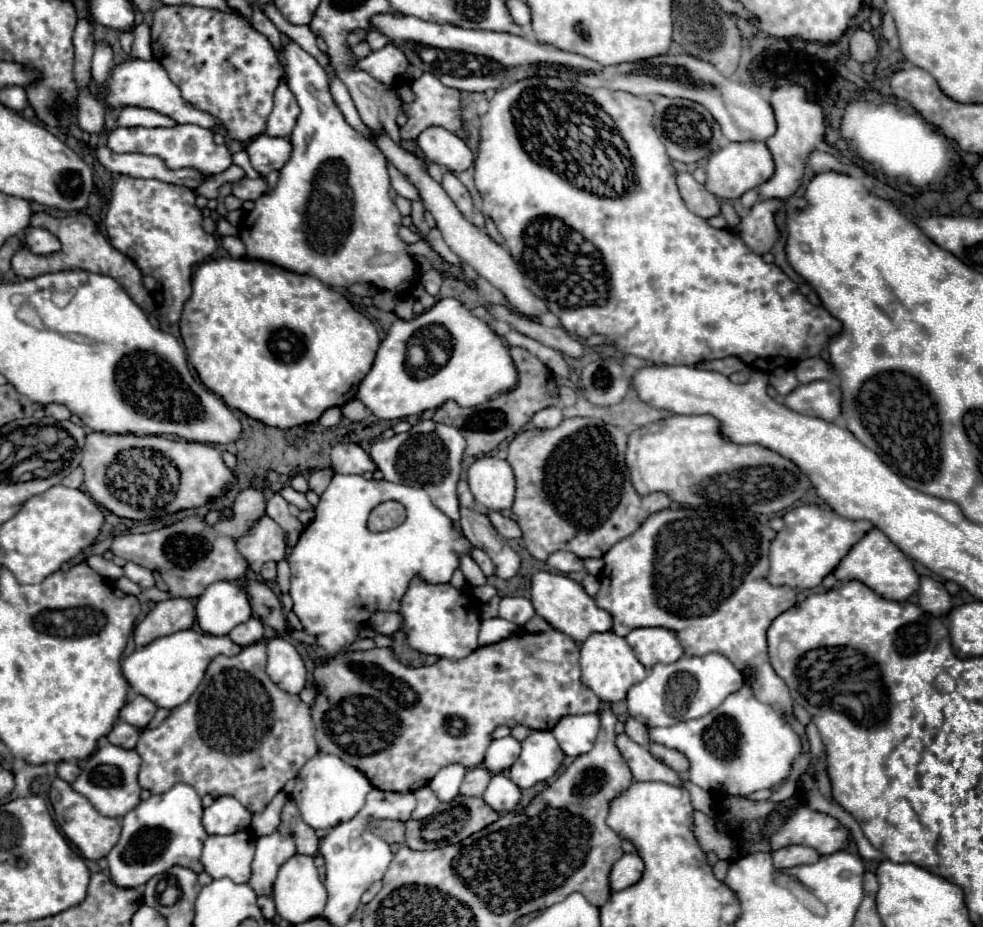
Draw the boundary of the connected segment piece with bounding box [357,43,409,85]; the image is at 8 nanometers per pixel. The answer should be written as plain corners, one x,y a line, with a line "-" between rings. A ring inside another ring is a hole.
391,43
385,45
381,51
375,51
357,63
359,69
367,71
369,75
373,75
375,79
387,85
395,85
408,65
409,62
403,51

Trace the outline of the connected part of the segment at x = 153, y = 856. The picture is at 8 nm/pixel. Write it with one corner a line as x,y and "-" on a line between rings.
177,783
167,793
151,795
147,801
141,801
121,819
121,837
107,855
113,883
119,887
139,887
145,885
153,875
165,873
173,865
201,873
203,865
199,857
207,837
201,817
201,797
191,785
185,783

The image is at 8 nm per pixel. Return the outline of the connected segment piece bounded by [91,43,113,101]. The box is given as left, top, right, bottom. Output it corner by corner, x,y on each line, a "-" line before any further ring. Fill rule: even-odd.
99,43
95,47
95,55
93,55
93,67
91,67
91,73
93,73
93,79
95,79
95,85
99,87
99,93
95,95
99,101
101,101
101,95
103,95
103,87
105,87
105,79
109,75
113,67
113,51
107,43

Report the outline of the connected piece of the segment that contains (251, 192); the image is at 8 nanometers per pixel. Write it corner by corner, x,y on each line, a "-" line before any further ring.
243,177
241,181
237,181
237,183
233,183
233,189
231,189
231,193
235,195
235,197
239,197
241,201
255,201
255,199
259,199
263,193
267,191
267,179
265,177
257,177
257,179
247,179
247,177

